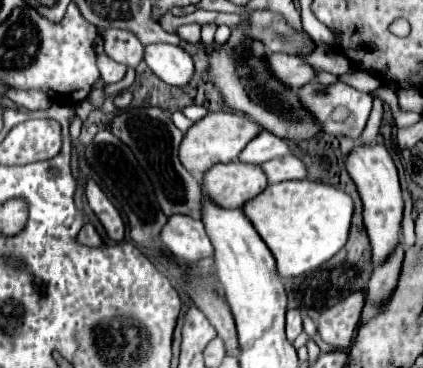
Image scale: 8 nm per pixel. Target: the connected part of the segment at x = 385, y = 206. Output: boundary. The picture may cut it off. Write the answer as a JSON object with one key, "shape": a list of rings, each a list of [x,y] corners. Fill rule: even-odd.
{"shape":[[[357,142],[355,148],[349,152],[349,156],[345,158],[345,166],[349,176],[357,184],[359,196],[363,200],[363,220],[373,246],[373,264],[379,264],[395,250],[399,242],[399,230],[401,230],[401,218],[403,218],[403,198],[401,198],[395,162],[383,144]]]}

